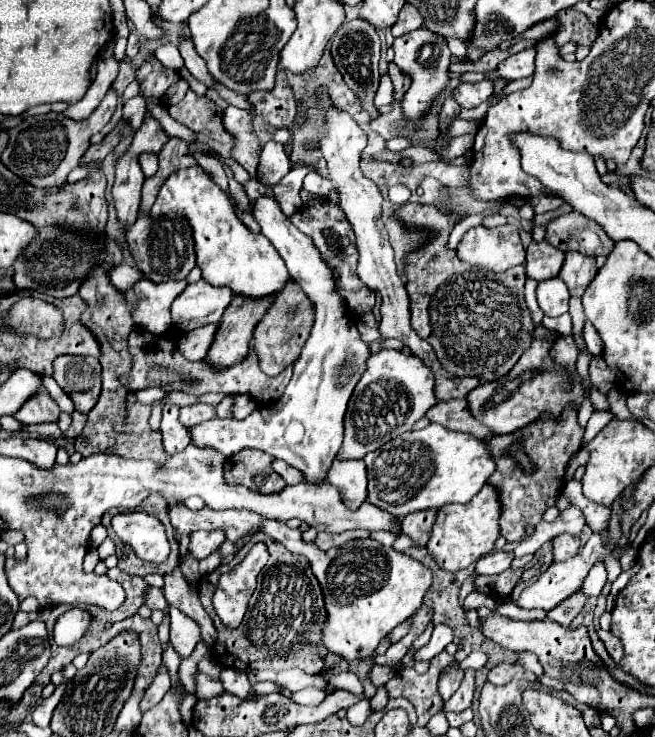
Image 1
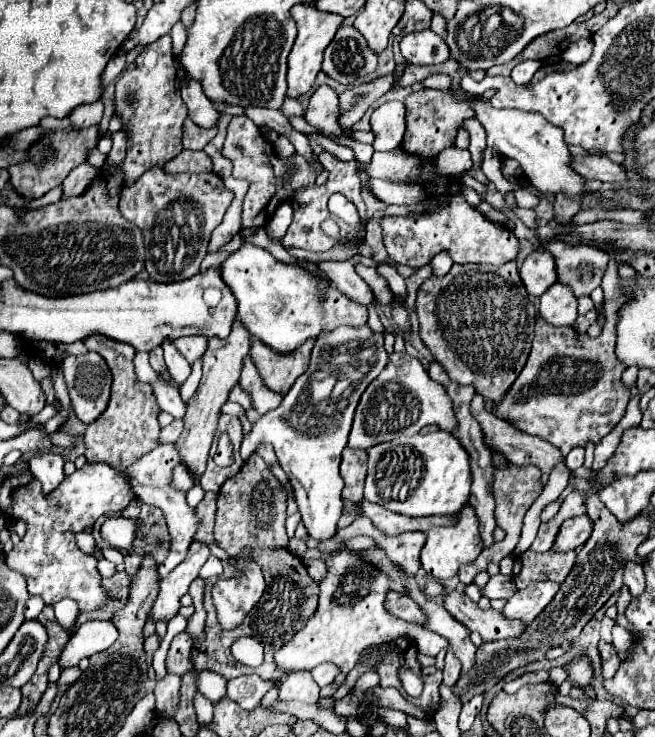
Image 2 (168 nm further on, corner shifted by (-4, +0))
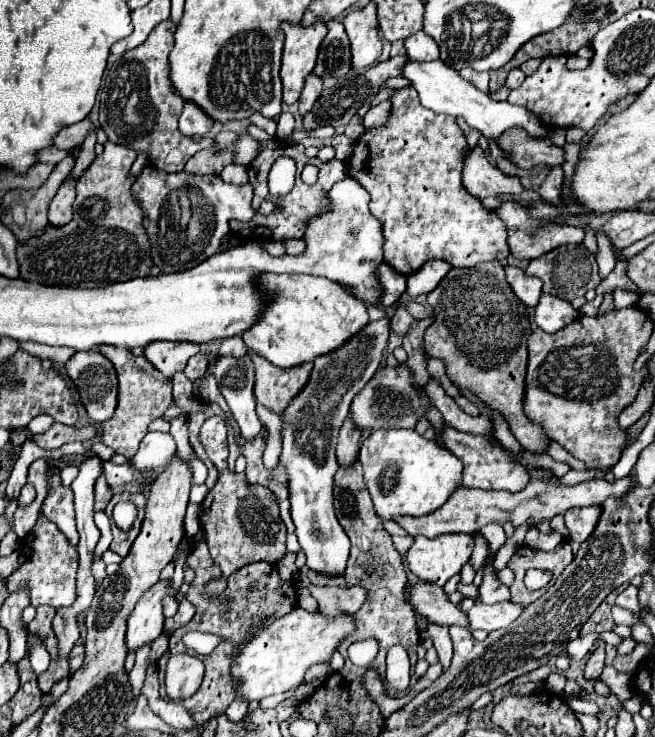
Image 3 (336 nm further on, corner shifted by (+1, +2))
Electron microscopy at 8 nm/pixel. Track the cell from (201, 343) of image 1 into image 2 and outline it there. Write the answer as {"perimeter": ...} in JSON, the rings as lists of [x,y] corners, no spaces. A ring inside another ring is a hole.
{"perimeter":[[[189,335],[189,337],[181,337],[175,341],[175,347],[183,353],[183,357],[189,363],[195,363],[197,359],[203,357],[205,347],[207,347],[207,337],[205,335]]]}

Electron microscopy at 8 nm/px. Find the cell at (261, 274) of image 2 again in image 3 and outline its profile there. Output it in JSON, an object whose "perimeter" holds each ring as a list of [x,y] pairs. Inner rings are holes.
{"perimeter":[[[276,275],[276,277],[260,277],[260,287],[268,293],[270,303],[264,317],[244,333],[244,343],[256,355],[268,359],[272,365],[280,369],[290,369],[314,361],[320,355],[328,355],[340,349],[346,341],[350,341],[356,333],[360,333],[368,325],[366,305],[348,295],[340,285],[324,279],[324,277],[308,277],[308,275]]]}

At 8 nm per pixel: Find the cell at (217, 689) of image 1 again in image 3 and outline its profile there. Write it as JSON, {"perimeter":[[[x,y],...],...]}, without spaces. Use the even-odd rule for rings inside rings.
{"perimeter":[[[234,701],[228,705],[226,709],[226,715],[230,719],[236,719],[236,721],[242,721],[246,717],[246,711],[248,711],[248,703],[246,701]]]}

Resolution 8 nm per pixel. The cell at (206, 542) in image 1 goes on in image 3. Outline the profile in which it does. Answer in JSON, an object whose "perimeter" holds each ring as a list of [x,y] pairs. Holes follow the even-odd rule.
{"perimeter":[[[158,581],[150,591],[146,591],[138,601],[134,611],[128,617],[126,629],[126,647],[128,653],[136,653],[144,645],[152,643],[164,631],[164,615],[162,615],[162,597],[166,597],[166,581]]]}

